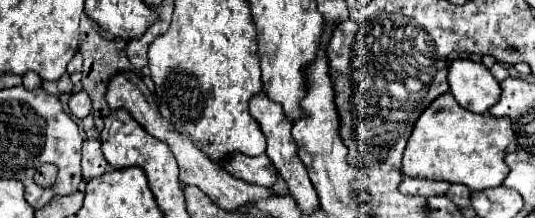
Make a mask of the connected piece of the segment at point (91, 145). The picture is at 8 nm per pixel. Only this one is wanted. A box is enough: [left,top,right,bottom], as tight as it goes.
[82,139,110,181]

